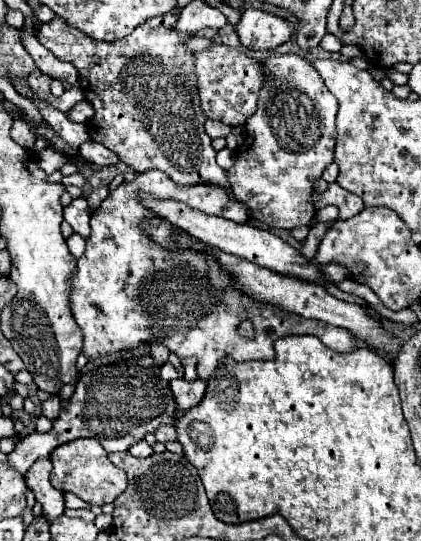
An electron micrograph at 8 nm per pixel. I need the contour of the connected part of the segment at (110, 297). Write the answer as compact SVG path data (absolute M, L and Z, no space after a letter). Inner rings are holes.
M158 169L144 171L136 175L134 181L124 181L116 187L116 191L102 201L102 207L92 213L90 227L92 235L86 241L86 253L78 259L78 271L72 277L72 295L70 295L70 309L78 323L78 327L84 333L84 347L82 353L92 361L98 357L104 357L106 353L116 353L122 349L138 347L140 343L162 343L172 353L176 353L180 359L184 357L196 357L198 361L198 377L208 379L216 367L224 365L224 359L230 357L232 361L272 361L274 341L288 337L288 335L316 335L326 347L338 351L338 353L350 353L354 351L354 335L348 329L338 329L334 325L326 325L324 321L304 319L294 313L286 313L282 309L276 309L266 303L258 303L240 291L234 289L230 275L212 259L206 259L202 253L170 253L170 249L158 249L146 233L142 233L140 221L144 217L152 217L152 211L146 209L136 195L138 193L152 193L158 199L178 199L192 209L198 209L208 215L218 215L236 223L244 223L248 219L248 209L244 203L240 203L236 197L228 195L226 189L220 189L218 185L192 185L182 187L176 185L166 173ZM240 321L252 321L256 327L256 337L246 339L238 333Z

